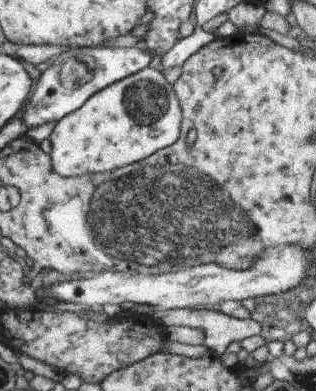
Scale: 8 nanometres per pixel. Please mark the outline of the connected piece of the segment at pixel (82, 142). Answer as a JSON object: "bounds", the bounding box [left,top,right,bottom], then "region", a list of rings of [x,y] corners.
{"bounds":[48,68,181,177],"region":[[[143,68],[136,74],[95,92],[81,108],[63,116],[54,124],[48,138],[51,144],[51,152],[48,154],[50,166],[61,177],[77,177],[122,168],[151,156],[161,148],[171,146],[179,136],[179,122],[181,122],[181,110],[172,86],[157,70]]]}

